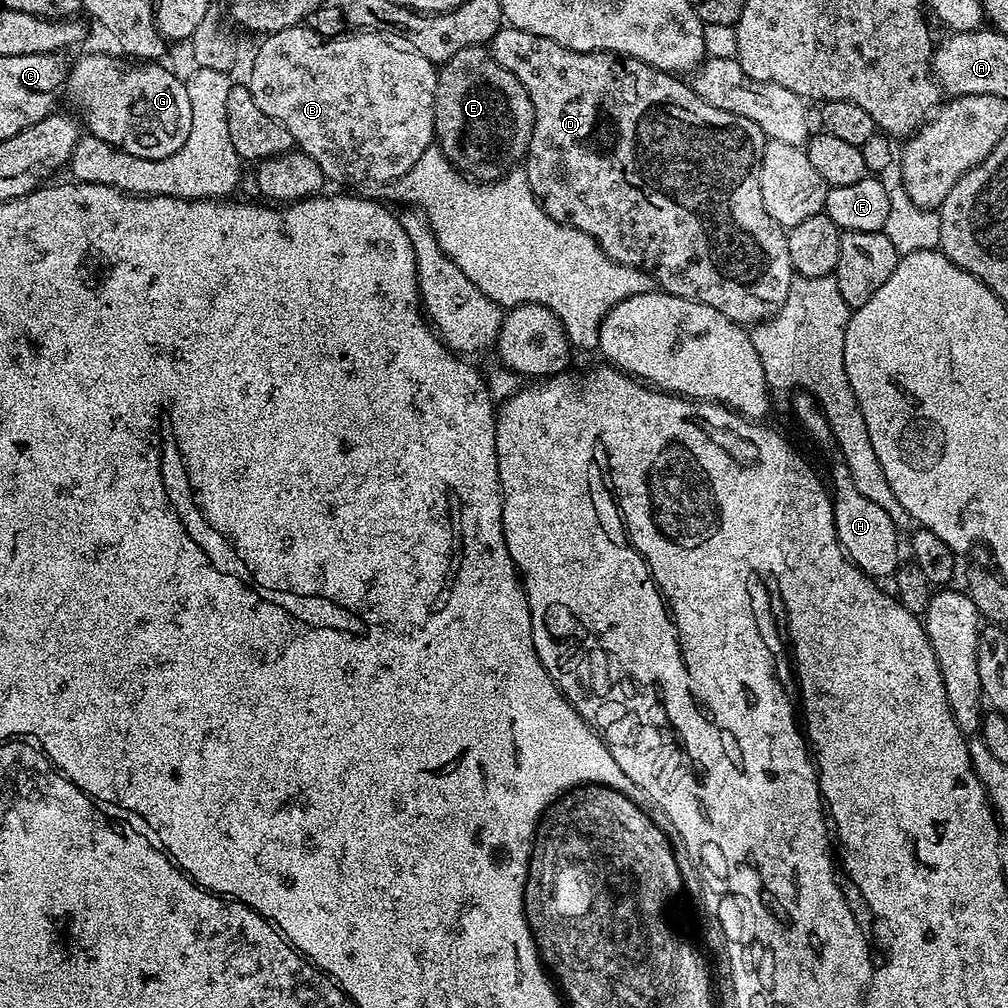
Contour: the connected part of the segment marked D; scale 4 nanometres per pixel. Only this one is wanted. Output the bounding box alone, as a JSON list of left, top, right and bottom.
[490,26,794,326]

